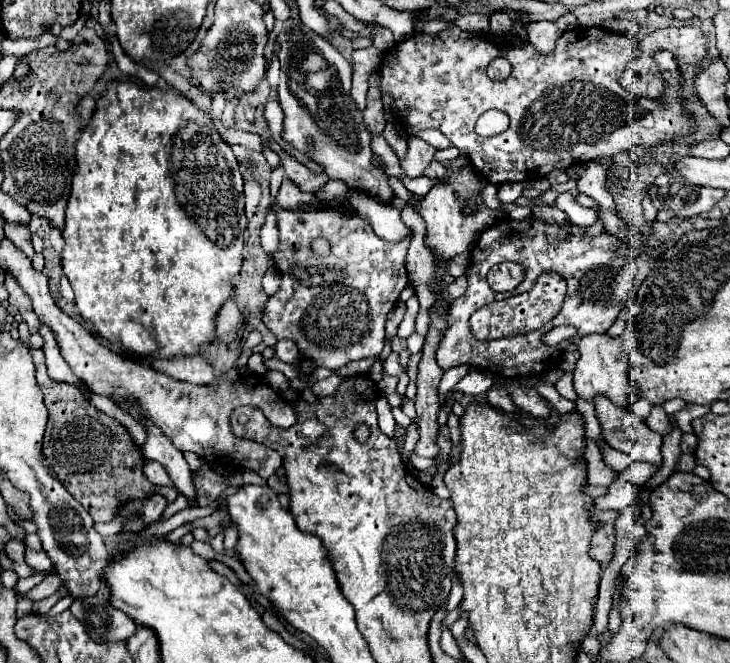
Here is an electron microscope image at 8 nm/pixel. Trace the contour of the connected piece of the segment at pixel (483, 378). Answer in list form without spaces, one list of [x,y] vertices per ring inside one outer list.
[[[473,369],[461,381],[454,387],[454,390],[446,396],[446,398],[450,398],[454,392],[458,392],[458,390],[463,389],[470,390],[470,392],[473,392],[473,395],[482,394],[485,393],[493,384],[492,376],[490,376],[490,374],[486,374],[486,372],[482,372],[480,369]]]

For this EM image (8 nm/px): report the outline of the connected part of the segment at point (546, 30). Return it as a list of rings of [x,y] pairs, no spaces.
[[[530,22],[526,26],[528,30],[528,42],[536,46],[538,52],[542,54],[548,54],[554,50],[554,44],[556,44],[556,38],[562,34],[562,30],[554,24],[554,22]]]

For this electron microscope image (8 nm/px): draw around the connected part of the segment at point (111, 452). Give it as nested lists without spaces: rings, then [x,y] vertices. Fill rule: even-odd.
[[[30,348],[36,366],[36,380],[44,394],[44,404],[50,412],[48,426],[44,434],[44,456],[50,462],[54,474],[62,484],[86,506],[94,522],[110,522],[120,504],[130,498],[142,498],[152,490],[160,490],[172,504],[178,496],[174,488],[162,488],[150,482],[144,474],[144,454],[130,438],[128,430],[108,416],[98,416],[98,412],[84,400],[78,388],[64,382],[54,382],[46,372],[46,360],[42,348]]]

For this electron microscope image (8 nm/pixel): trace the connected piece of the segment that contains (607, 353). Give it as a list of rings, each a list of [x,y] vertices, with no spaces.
[[[590,334],[578,342],[578,350],[580,350],[580,360],[576,362],[574,370],[574,390],[578,398],[594,402],[598,394],[604,394],[616,406],[632,408],[634,388],[630,386],[628,358],[622,350],[622,340],[612,340],[606,334]]]

